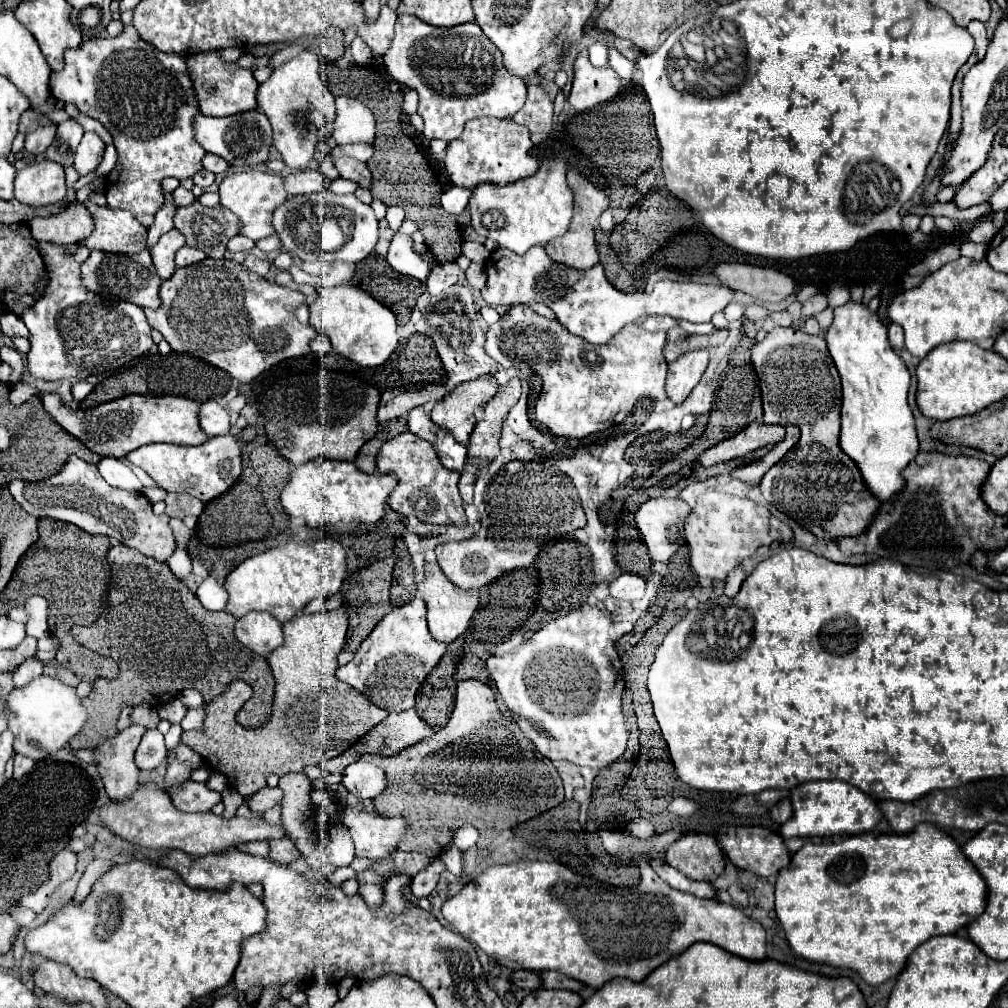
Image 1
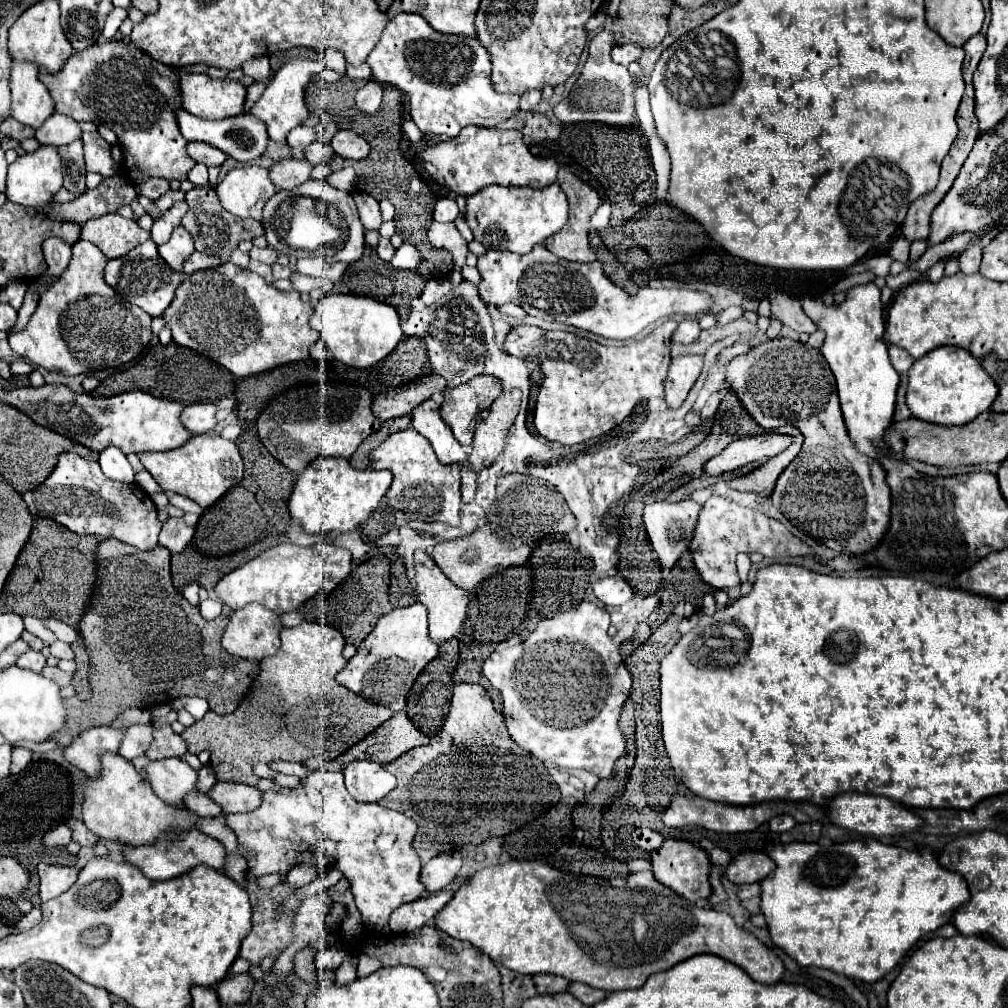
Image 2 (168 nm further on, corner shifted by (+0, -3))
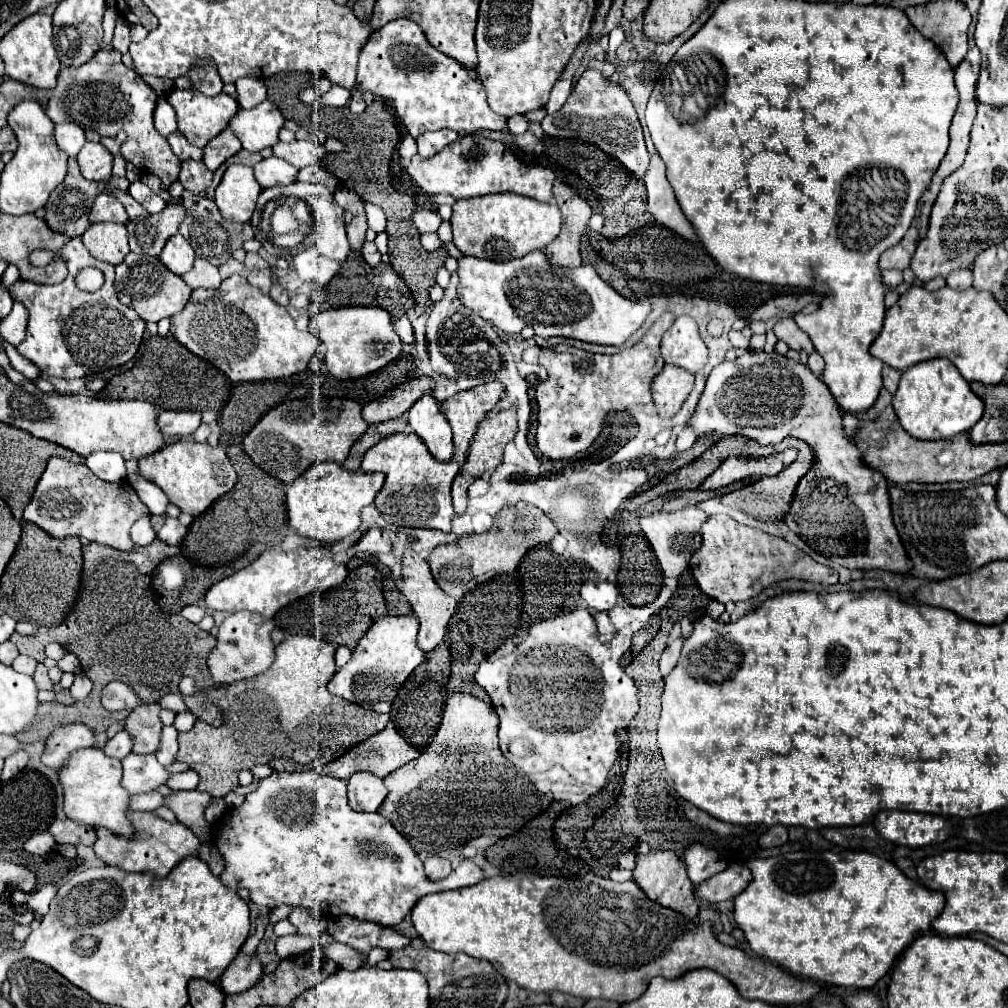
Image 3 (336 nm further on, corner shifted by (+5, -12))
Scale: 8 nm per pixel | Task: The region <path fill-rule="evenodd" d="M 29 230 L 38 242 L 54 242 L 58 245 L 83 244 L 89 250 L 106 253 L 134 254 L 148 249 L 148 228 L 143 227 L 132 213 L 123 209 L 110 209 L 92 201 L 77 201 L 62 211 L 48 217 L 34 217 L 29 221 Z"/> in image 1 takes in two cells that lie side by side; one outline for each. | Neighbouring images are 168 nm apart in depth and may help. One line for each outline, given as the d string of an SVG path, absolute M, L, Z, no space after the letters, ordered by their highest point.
M77 201L62 211L48 217L34 217L29 230L38 242L54 242L58 245L80 244L91 236L94 220L86 202Z
M86 201L94 220L91 236L80 242L89 250L106 253L134 254L148 249L148 228L143 227L132 213L110 209Z

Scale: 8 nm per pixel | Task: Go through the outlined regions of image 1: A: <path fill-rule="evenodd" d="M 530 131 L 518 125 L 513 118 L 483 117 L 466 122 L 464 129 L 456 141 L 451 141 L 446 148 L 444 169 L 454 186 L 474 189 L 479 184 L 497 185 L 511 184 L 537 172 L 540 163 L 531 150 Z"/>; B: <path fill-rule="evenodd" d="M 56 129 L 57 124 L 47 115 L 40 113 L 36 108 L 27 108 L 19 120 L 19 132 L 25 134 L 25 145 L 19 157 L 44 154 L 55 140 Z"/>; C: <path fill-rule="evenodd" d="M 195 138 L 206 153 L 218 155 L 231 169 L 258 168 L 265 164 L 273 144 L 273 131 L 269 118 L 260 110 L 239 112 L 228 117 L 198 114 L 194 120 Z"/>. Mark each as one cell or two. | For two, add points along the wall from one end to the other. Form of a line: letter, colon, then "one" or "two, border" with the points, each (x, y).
A: one
B: two, border (53, 124), (39, 126), (25, 134)
C: one

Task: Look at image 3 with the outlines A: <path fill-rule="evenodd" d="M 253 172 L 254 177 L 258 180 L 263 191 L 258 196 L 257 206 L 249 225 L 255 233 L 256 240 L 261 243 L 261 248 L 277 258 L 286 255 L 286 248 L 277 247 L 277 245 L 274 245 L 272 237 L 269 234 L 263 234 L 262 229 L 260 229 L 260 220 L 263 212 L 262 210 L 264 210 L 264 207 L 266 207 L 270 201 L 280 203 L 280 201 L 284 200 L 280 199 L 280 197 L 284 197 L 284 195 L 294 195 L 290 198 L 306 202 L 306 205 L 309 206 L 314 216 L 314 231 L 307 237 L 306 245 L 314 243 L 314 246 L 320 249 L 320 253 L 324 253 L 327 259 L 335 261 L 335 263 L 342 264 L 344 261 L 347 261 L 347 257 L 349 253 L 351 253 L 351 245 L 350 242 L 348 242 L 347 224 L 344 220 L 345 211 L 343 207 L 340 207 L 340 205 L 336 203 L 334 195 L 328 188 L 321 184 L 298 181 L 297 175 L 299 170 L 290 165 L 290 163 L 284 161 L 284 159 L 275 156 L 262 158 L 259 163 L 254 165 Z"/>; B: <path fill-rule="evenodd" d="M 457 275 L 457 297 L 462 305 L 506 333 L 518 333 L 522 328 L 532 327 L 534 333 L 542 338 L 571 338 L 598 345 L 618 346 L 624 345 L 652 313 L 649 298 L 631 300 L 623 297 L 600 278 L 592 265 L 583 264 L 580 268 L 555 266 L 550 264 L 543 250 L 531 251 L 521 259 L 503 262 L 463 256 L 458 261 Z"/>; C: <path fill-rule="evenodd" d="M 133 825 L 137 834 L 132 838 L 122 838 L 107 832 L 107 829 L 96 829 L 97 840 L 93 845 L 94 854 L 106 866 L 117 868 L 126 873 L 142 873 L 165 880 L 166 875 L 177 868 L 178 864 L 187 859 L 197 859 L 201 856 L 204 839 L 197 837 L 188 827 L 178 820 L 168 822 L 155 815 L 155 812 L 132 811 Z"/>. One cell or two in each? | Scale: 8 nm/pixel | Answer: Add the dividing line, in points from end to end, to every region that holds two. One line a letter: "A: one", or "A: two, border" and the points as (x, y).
A: two, border (297, 180), (289, 184), (269, 187), (263, 190)
B: one
C: one

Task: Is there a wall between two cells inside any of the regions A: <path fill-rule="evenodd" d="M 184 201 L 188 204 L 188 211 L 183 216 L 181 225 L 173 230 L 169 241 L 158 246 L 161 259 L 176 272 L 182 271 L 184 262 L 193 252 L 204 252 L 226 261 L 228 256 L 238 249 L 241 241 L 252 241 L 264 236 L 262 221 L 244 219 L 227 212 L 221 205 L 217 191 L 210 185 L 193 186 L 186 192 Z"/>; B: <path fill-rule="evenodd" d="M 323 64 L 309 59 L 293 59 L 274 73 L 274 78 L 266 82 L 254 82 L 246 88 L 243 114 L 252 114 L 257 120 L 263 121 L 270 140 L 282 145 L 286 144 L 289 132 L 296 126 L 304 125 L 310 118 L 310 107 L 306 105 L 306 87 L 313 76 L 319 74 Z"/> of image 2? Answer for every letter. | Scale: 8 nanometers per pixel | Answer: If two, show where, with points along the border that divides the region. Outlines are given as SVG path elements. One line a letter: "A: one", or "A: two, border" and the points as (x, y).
A: two, border (182, 224), (182, 227), (192, 238), (196, 250)
B: two, border (267, 83), (260, 96), (250, 107), (250, 112)

